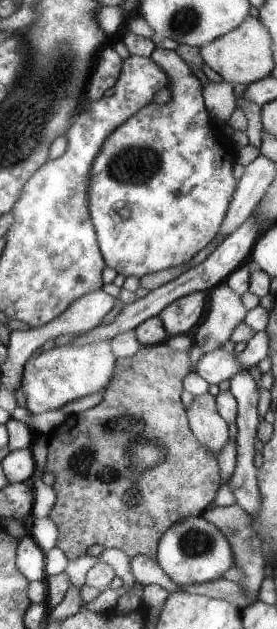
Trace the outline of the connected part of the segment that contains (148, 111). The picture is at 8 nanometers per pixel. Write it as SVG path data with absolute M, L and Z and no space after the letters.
M155 48L150 58L157 62L169 76L170 90L172 98L165 104L150 101L142 110L138 110L132 118L128 118L124 124L118 126L116 130L106 138L106 146L102 146L102 154L98 154L94 166L90 171L89 186L89 210L94 214L94 226L98 226L98 242L102 242L102 254L106 254L106 264L122 276L137 276L142 278L145 274L158 272L172 266L178 266L189 262L202 248L217 236L221 228L226 213L229 210L230 201L237 189L235 176L232 176L232 166L235 163L236 146L222 132L220 126L216 125L210 118L208 108L205 106L203 94L203 78L176 52L169 49Z

